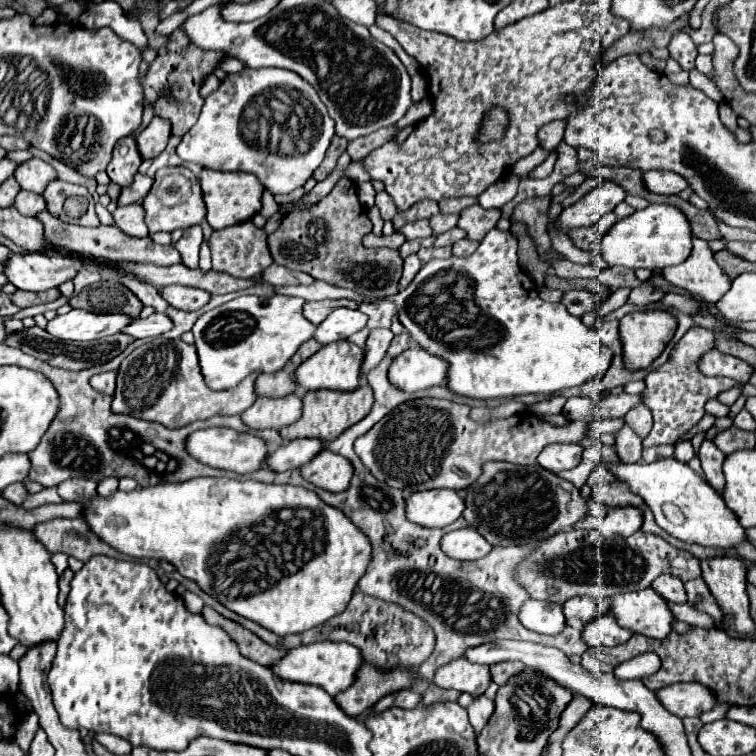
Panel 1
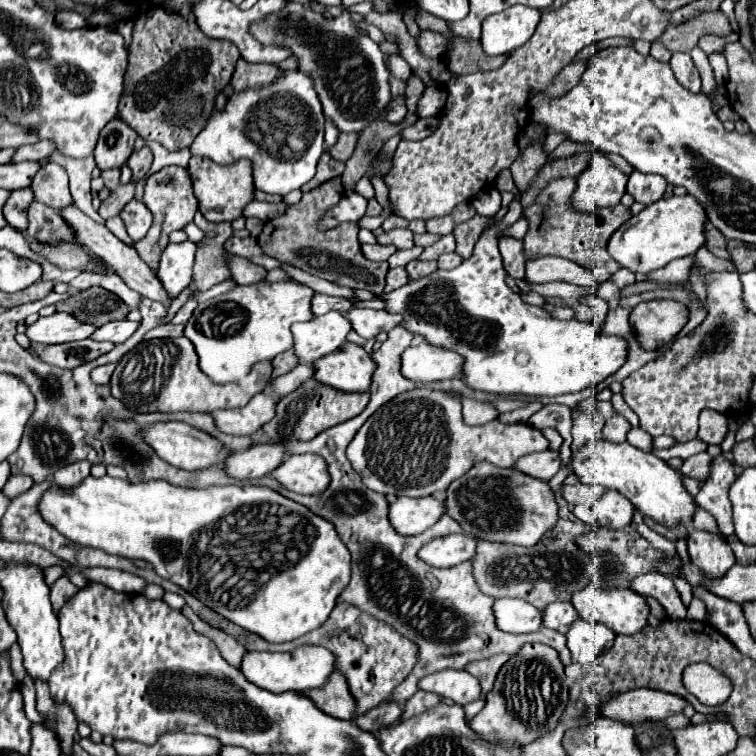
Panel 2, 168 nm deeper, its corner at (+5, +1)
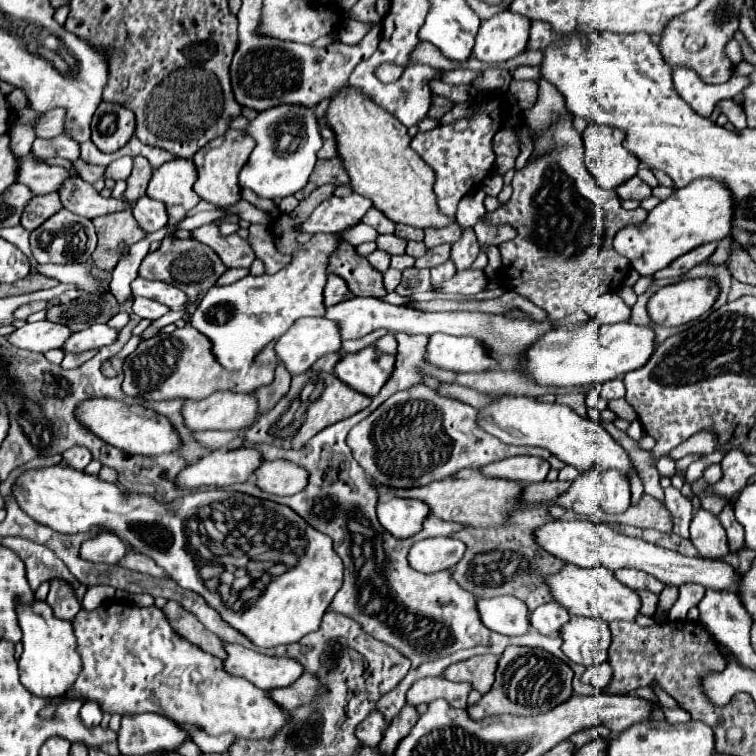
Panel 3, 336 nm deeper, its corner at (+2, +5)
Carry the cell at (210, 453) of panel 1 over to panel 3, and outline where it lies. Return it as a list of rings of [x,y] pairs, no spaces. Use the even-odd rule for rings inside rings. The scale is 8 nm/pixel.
[[[89,399],[87,403],[81,403],[77,417],[89,431],[131,455],[161,455],[177,453],[179,449],[183,449],[183,441],[171,421],[147,407],[127,405],[115,399]]]

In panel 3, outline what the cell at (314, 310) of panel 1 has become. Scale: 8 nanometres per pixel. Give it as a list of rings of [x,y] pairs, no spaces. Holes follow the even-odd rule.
[[[329,275],[327,285],[325,285],[325,307],[337,305],[337,303],[347,301],[351,297],[353,297],[353,293],[349,291],[347,283],[341,277],[337,277],[337,275]]]

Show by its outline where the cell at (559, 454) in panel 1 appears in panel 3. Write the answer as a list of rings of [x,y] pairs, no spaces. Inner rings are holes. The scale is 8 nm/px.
[[[511,457],[511,459],[489,463],[481,471],[491,477],[515,479],[521,483],[537,483],[547,477],[549,469],[551,465],[539,457]]]

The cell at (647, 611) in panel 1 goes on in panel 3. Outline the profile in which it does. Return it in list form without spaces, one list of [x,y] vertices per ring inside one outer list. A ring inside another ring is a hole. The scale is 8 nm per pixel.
[[[565,565],[563,571],[549,575],[547,585],[551,587],[553,599],[569,609],[571,615],[583,615],[583,617],[595,617],[603,619],[605,623],[611,621],[635,621],[641,609],[641,599],[637,591],[625,587],[615,579],[611,571],[605,567],[595,569],[581,569],[575,565]]]

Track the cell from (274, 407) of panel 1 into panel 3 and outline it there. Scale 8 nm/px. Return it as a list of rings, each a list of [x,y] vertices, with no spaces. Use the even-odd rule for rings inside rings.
[[[217,393],[199,401],[185,401],[183,417],[193,431],[245,431],[259,415],[255,395]]]

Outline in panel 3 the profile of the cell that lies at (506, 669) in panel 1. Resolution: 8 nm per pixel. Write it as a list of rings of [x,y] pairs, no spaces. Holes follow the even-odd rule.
[[[479,655],[471,657],[467,661],[455,663],[445,669],[443,677],[451,681],[467,681],[477,689],[479,693],[487,693],[495,681],[495,671],[497,671],[497,655]]]

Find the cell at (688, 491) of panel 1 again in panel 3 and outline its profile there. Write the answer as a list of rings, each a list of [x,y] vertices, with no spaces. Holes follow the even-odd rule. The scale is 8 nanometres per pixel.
[[[497,395],[495,403],[479,411],[479,425],[509,445],[537,445],[549,449],[563,463],[575,467],[577,471],[589,471],[597,467],[599,471],[617,469],[625,477],[631,471],[637,471],[631,455],[607,433],[601,423],[581,419],[575,411],[559,403],[539,403],[531,397],[509,397]]]

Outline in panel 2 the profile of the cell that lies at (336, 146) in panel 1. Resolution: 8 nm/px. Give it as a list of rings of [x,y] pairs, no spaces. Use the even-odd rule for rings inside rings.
[[[324,153],[324,155],[320,157],[318,171],[316,171],[314,179],[312,179],[312,181],[308,181],[308,183],[302,187],[302,191],[306,193],[306,191],[310,191],[310,189],[314,189],[314,187],[318,187],[318,185],[322,185],[322,183],[326,183],[328,179],[340,177],[340,175],[342,175],[342,171],[344,171],[344,163],[340,163],[340,161],[332,159],[328,153]]]

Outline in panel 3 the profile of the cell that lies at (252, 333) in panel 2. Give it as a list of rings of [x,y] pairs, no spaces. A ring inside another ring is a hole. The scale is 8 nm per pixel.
[[[359,223],[345,235],[317,233],[303,249],[293,253],[293,261],[275,275],[252,276],[248,274],[233,285],[213,287],[199,303],[191,317],[191,327],[203,333],[211,341],[211,351],[225,371],[247,371],[257,353],[271,341],[279,341],[289,331],[295,319],[305,315],[325,315],[323,287],[327,281],[325,265],[329,253],[337,247],[339,239],[347,239],[351,245],[375,241],[379,233]]]

